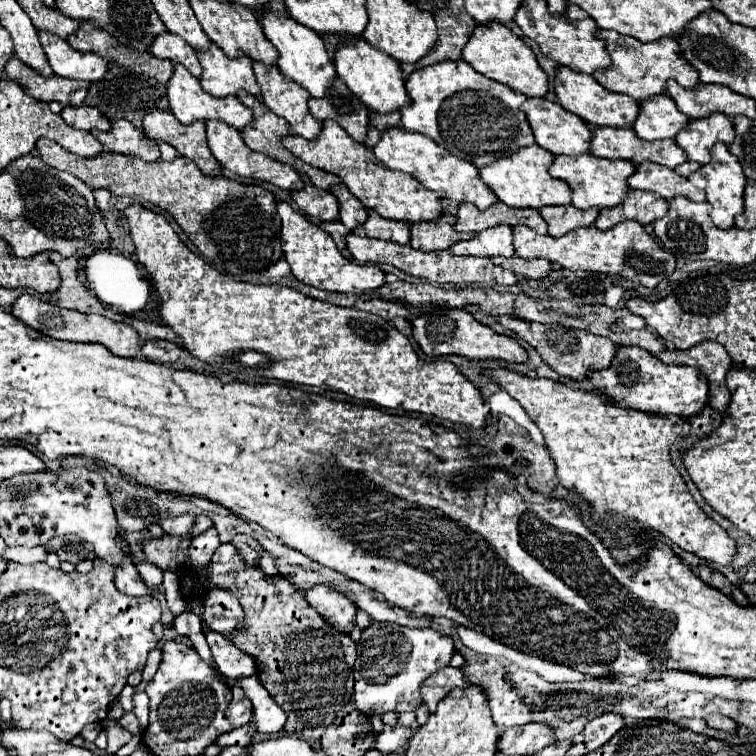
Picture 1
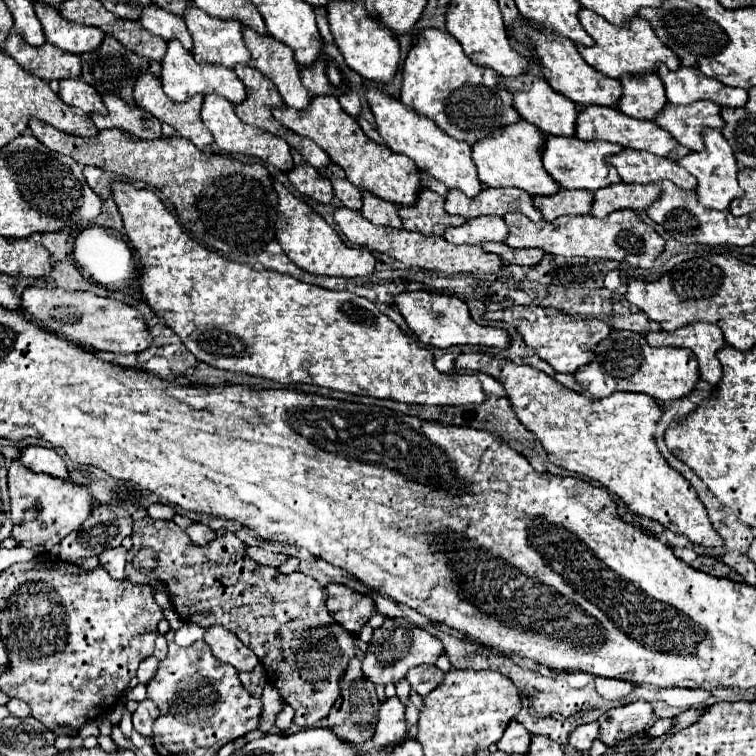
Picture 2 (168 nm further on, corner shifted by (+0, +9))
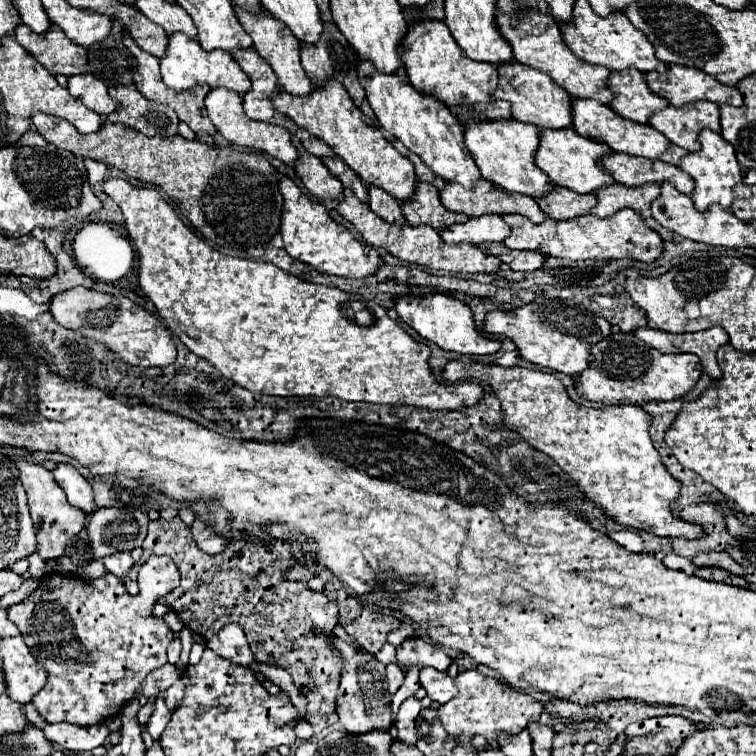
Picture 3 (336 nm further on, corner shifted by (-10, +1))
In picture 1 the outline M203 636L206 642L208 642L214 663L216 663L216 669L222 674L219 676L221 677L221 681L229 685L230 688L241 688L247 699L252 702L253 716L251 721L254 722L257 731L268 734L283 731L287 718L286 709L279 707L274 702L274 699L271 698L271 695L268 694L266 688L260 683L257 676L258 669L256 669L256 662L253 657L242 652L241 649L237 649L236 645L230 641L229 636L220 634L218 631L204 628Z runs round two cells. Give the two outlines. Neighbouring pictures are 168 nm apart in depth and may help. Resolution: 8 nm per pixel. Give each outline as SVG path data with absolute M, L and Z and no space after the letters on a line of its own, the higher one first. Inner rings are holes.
M204 628L203 636L208 642L217 671L229 679L251 677L257 674L256 662L230 641L229 636Z
M257 674L251 677L229 679L220 675L221 681L230 688L241 688L247 699L252 702L253 716L252 722L261 733L277 733L283 731L286 722L286 709L278 706L266 688L262 686Z

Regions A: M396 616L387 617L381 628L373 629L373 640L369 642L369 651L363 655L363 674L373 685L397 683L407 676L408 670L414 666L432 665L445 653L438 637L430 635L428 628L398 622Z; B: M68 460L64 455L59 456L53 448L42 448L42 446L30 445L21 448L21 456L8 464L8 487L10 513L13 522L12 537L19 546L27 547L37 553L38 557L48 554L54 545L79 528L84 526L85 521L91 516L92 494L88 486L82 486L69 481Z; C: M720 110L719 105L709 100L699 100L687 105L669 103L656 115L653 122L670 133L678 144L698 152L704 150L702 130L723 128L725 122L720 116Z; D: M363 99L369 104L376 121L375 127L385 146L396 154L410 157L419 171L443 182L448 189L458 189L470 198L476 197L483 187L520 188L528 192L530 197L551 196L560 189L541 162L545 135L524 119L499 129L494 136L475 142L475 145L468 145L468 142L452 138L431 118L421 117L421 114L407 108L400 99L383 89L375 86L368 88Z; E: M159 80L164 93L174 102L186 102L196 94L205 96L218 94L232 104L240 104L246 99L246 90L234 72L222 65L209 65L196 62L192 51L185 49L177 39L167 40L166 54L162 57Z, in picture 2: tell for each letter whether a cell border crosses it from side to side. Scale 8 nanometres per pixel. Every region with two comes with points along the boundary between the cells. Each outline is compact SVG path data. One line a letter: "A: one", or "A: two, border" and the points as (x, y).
A: one
B: two, border (18, 460), (33, 471), (49, 474), (68, 481)
C: one
D: two, border (471, 145), (470, 157), (475, 167), (477, 178), (483, 186)
E: one

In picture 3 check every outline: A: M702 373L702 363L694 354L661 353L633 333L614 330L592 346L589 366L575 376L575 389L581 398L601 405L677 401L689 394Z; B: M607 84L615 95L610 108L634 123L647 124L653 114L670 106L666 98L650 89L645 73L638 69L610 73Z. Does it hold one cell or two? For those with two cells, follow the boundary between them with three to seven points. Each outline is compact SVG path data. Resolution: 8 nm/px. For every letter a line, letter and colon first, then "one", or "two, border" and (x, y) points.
A: one
B: one

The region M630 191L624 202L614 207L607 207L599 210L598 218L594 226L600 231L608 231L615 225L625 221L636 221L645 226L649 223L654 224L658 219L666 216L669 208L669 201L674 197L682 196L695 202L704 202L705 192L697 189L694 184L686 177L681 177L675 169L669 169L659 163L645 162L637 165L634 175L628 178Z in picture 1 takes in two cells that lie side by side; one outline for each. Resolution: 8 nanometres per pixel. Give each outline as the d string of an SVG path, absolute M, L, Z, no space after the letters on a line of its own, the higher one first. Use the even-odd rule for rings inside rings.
M645 162L637 165L634 175L628 178L630 190L650 191L661 195L668 202L682 196L695 202L704 202L705 192L697 189L686 177L681 177L675 169L659 163Z
M630 190L624 202L600 209L594 226L600 231L608 231L625 221L636 221L642 226L654 224L666 216L668 208L668 200L661 195L650 191Z

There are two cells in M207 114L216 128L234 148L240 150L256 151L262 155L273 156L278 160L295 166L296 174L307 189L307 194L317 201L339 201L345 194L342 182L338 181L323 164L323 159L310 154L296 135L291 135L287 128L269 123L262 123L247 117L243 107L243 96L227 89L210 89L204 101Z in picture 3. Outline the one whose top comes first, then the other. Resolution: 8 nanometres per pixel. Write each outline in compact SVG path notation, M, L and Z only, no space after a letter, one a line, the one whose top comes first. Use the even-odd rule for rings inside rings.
M210 89L204 104L216 131L224 136L234 148L273 156L284 162L284 164L288 164L288 166L295 166L298 163L299 153L298 149L294 147L291 132L287 128L254 121L250 117L247 117L243 107L243 96L235 94L232 90Z
M293 135L294 147L298 149L298 163L295 164L296 174L307 189L307 194L317 201L339 201L345 194L342 182L338 181L323 164L323 159L310 154L300 139Z

